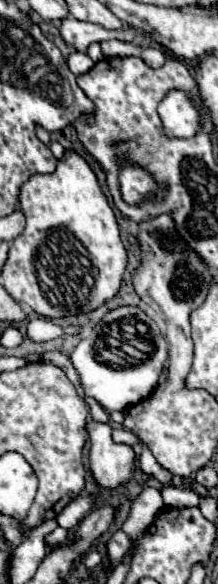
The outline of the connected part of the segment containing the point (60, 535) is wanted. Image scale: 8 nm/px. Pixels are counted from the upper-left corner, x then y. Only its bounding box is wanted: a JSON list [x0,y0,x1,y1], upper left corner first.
[44,528,68,548]

